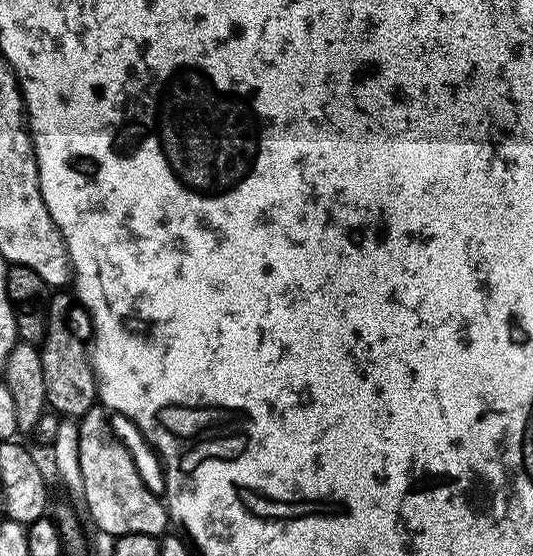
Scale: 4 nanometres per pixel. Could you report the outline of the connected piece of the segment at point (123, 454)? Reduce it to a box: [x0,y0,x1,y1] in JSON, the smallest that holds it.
[77,405,168,537]

